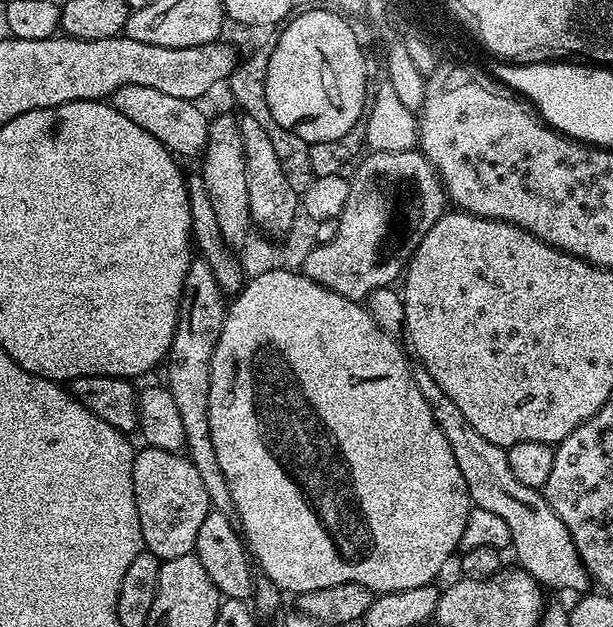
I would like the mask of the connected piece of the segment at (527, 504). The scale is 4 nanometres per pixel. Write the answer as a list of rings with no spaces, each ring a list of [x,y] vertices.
[[[419,366],[412,373],[436,425],[442,430],[455,454],[459,474],[463,474],[463,482],[467,482],[470,501],[478,508],[491,510],[491,514],[499,514],[499,518],[507,522],[507,530],[511,532],[511,552],[517,555],[516,563],[524,572],[531,574],[531,578],[535,578],[542,589],[562,588],[565,592],[588,593],[591,577],[579,558],[579,550],[575,550],[575,542],[567,526],[563,526],[563,518],[551,510],[538,489],[523,486],[523,482],[511,474],[508,451],[488,442],[471,426],[460,413],[459,406],[443,394],[429,371]]]

